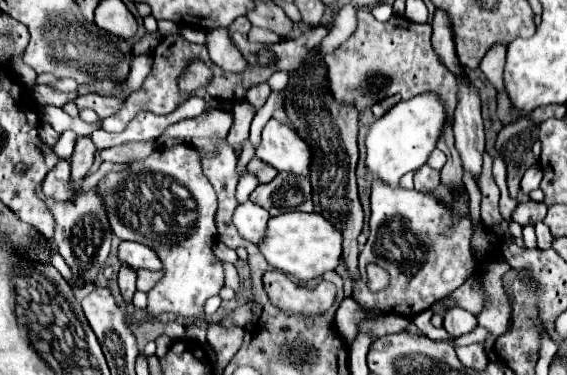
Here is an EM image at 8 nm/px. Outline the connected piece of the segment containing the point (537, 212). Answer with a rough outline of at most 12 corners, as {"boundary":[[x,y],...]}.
{"boundary":[[529,200],[517,204],[511,220],[527,226],[543,220],[545,204]]}

